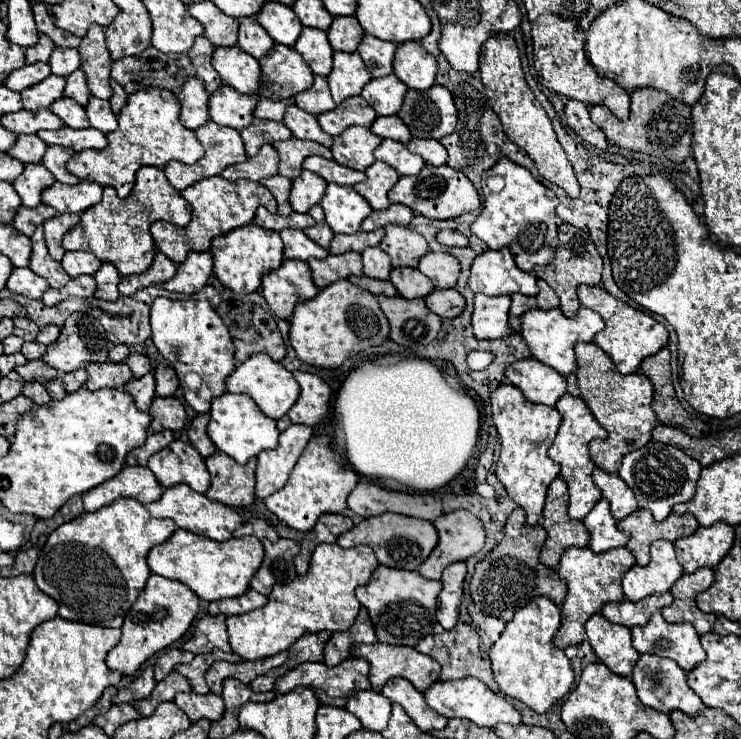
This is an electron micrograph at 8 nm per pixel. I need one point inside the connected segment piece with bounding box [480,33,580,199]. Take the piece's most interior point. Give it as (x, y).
(525, 122)

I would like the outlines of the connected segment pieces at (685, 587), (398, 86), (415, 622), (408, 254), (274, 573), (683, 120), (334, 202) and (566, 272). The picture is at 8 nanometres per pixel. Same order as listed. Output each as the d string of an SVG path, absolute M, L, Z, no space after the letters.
M700 569L692 575L682 575L682 579L678 579L670 593L674 597L674 603L670 607L662 609L662 617L668 623L692 623L694 629L698 631L698 635L704 635L708 631L712 631L712 625L716 621L714 613L702 613L694 599L700 591L708 589L714 581L714 571L712 569Z
M394 75L372 79L364 85L362 97L378 115L396 115L402 107L402 99L408 87Z
M378 565L370 581L356 589L356 599L368 609L370 621L374 625L380 643L416 647L420 639L432 633L436 625L436 599L442 591L440 581L424 579L418 571L388 569Z
M398 225L386 227L386 235L380 247L390 255L392 267L418 267L420 257L428 253L428 243L420 233Z
M278 539L276 543L272 541L262 541L266 557L258 569L258 573L252 577L250 587L258 593L268 595L274 585L284 585L296 577L294 571L294 557L300 551L300 545L294 543L292 539Z
M652 89L634 91L628 121L616 121L616 117L606 107L600 105L594 105L590 109L590 117L604 131L608 141L612 141L618 147L670 159L676 163L684 163L690 157L690 141L692 141L690 109L684 107L680 101L672 99L670 95Z
M328 183L320 205L334 233L356 233L362 221L372 213L372 207L354 187L340 187L338 183Z
M562 223L558 227L558 237L560 237L560 243L558 243L554 261L548 267L542 269L542 275L538 275L538 267L536 267L534 275L544 279L556 291L556 295L560 297L560 311L566 317L574 317L578 313L578 309L580 309L580 301L576 297L576 287L580 283L600 285L600 281L602 281L602 257L596 251L596 245L590 239L590 235L576 229L576 227L572 227L572 225L568 225L568 223Z

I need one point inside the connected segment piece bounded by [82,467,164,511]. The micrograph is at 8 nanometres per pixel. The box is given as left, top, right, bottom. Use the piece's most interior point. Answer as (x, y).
(137, 482)

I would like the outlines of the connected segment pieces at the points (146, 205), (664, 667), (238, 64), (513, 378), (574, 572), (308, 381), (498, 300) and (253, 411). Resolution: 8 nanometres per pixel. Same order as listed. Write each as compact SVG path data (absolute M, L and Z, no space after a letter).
M144 165L138 169L136 185L126 199L120 199L114 187L104 187L102 201L80 215L80 223L64 235L62 245L66 251L94 253L100 261L112 263L118 273L126 277L134 273L144 273L144 269L152 265L156 247L150 235L150 225L154 221L168 221L184 227L188 225L190 217L190 203L168 183L164 171L158 167Z
M644 653L640 655L634 671L632 671L632 683L636 685L636 691L638 691L638 697L644 705L656 709L656 711L662 711L666 715L670 715L672 711L682 711L690 717L696 717L700 715L706 705L702 703L702 699L688 687L686 683L686 673L670 659L664 659L664 657L656 657L656 655L650 655L650 653Z
M238 45L216 47L212 55L212 65L226 85L232 85L240 93L254 93L260 81L258 61L244 53Z
M520 359L506 369L506 381L522 391L522 395L540 405L554 407L566 393L566 379L552 367L536 359Z
M570 547L564 551L560 565L558 565L558 575L562 581L568 585L566 599L562 603L562 625L554 635L554 645L558 649L566 649L570 645L580 645L584 639L584 623L598 613L606 603L620 603L624 599L620 579L622 575L636 563L632 553L622 547L622 549L612 549L600 555L594 555L588 547Z
M294 371L294 379L300 385L300 397L288 411L288 417L292 423L304 423L314 427L328 411L332 389L312 373Z
M476 295L472 311L472 329L476 339L498 339L508 337L512 331L508 327L508 307L510 297L486 297Z
M224 393L212 399L210 409L210 423L208 423L208 437L216 445L218 451L230 455L238 463L246 463L248 459L256 457L264 449L274 449L278 445L280 431L276 429L276 421L260 413L260 409L250 401L248 395L234 395Z

